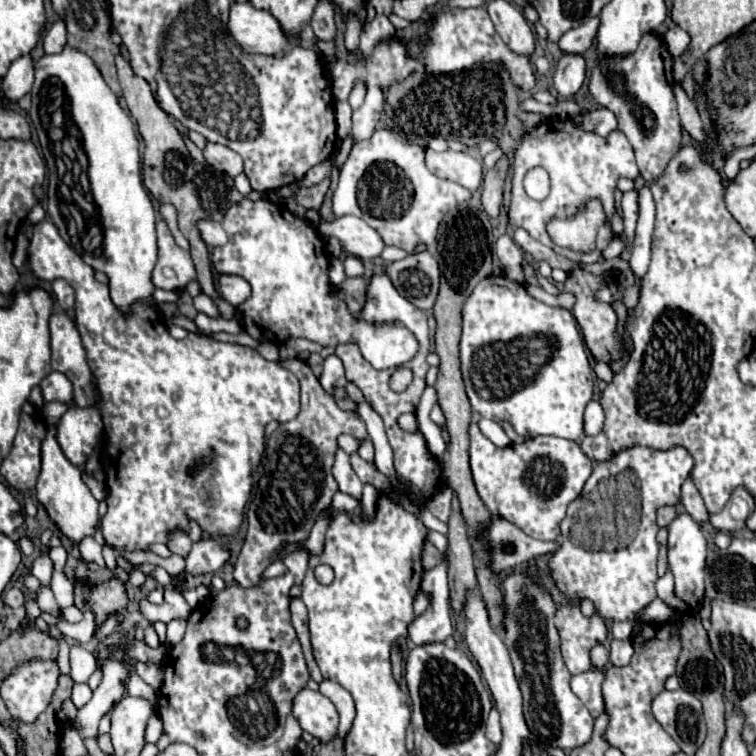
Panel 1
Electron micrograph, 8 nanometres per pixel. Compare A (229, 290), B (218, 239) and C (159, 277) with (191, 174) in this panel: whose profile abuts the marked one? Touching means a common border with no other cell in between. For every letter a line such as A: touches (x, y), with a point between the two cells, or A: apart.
A: touches (223, 297)
B: touches (200, 233)
C: touches (193, 264)

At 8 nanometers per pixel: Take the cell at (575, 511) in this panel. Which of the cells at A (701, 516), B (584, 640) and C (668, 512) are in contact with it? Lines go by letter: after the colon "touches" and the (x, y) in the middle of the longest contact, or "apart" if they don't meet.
A: touches (680, 490)
B: touches (602, 618)
C: touches (660, 507)

